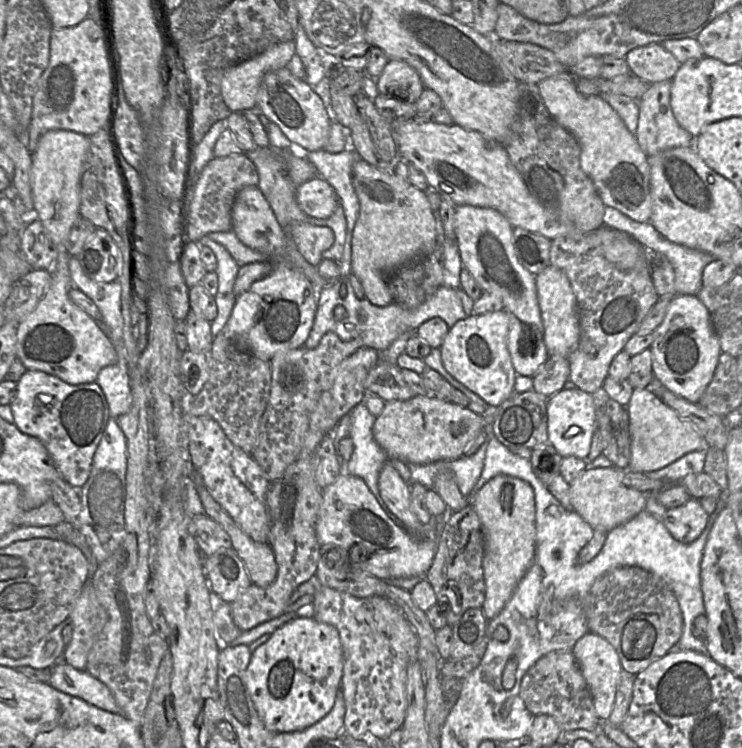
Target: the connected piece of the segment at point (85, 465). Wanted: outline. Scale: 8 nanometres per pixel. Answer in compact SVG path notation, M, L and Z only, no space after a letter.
M27 369L17 381L17 394L10 406L17 428L44 444L69 485L82 487L90 475L95 451L109 419L106 397L96 381L73 385L55 375Z

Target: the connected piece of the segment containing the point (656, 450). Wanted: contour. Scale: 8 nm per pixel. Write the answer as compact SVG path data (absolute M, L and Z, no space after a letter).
M646 388L633 389L626 408L631 435L631 458L628 468L630 471L659 470L689 452L707 451L709 448L700 432L690 422L683 420L672 408Z

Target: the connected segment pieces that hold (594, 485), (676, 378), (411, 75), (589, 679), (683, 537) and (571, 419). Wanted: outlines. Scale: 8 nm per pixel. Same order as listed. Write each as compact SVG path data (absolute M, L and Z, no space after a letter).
M599 467L583 470L569 484L573 510L593 529L606 532L620 526L646 508L646 494L623 483L624 469Z
M675 295L669 302L662 323L653 332L654 340L650 347L652 371L668 390L691 403L698 403L713 378L721 355L721 347L711 323L710 314L696 295Z
M389 59L376 83L379 93L409 103L417 102L425 89L418 72L396 59Z
M589 631L576 642L572 652L593 697L597 716L599 719L608 720L615 704L617 687L623 670L617 651L605 638Z
M690 498L683 505L667 509L662 523L671 536L684 544L695 541L705 529L709 514L699 499Z
M579 388L563 389L547 399L547 435L549 442L562 456L587 457L596 430L596 417L592 395Z

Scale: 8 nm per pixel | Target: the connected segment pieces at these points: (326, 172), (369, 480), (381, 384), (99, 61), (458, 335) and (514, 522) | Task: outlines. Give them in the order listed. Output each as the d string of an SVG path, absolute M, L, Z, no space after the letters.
M352 148L340 153L321 149L308 152L307 158L316 167L319 176L334 188L344 209L347 229L339 269L341 277L345 278L352 273L352 235L360 211L360 203L352 181L352 166L359 159L359 155Z
M365 398L349 413L352 423L348 436L353 441L354 449L348 462L343 464L343 472L363 479L387 516L413 540L418 541L407 531L410 528L389 510L379 493L379 473L389 457L373 437L372 427L376 417L368 411Z
M379 356L376 365L369 371L364 386L367 395L376 395L385 402L408 400L416 396L404 382L401 368L397 364L379 360Z
M87 17L73 27L53 28L48 66L38 80L32 106L31 120L41 130L41 134L49 130L67 130L91 136L102 128L109 129L113 94L114 77L108 38L101 32L98 21Z
M505 311L470 315L451 327L441 346L444 368L489 406L500 406L514 393L516 372L507 347L509 317Z
M500 474L486 482L475 494L472 506L480 520L485 542L483 569L486 596L481 609L491 620L503 610L534 559L534 491L525 481Z

